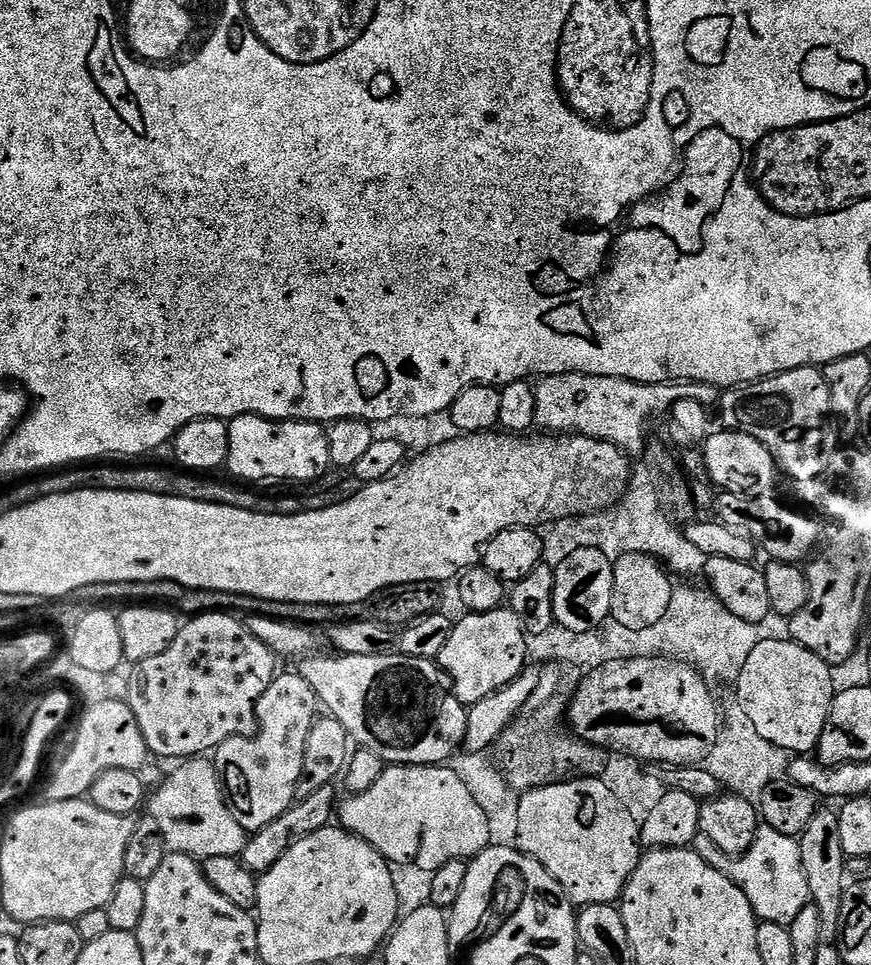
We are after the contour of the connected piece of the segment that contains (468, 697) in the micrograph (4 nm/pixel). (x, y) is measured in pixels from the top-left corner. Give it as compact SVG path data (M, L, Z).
M501 606L492 612L473 612L465 617L465 620L455 621L450 639L440 651L438 664L446 673L460 703L471 706L514 682L514 678L524 671L529 654L524 627L511 607Z

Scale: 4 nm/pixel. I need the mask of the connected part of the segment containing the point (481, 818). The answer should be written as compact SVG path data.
M394 764L385 767L382 778L370 786L370 790L345 795L338 804L338 824L348 832L362 838L374 850L378 850L393 866L413 864L429 874L436 872L446 862L471 861L492 844L490 824L482 807L474 802L473 795L466 790L465 783L449 766L431 764Z

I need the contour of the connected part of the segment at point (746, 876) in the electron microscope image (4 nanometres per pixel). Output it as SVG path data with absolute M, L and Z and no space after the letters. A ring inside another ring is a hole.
M761 825L756 832L754 845L734 859L728 859L706 835L697 835L692 848L708 865L725 871L731 877L746 894L759 921L772 921L787 926L811 901L805 870L802 868L799 841L795 837L780 834L773 827Z

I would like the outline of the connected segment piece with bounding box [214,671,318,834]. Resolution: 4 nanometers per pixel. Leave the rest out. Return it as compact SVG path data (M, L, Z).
M281 671L256 703L256 735L232 736L214 749L216 773L224 785L230 814L248 833L286 814L296 800L302 758L306 758L306 738L310 738L310 730L318 719L316 708L318 701L314 690L310 690L310 682L295 671Z

